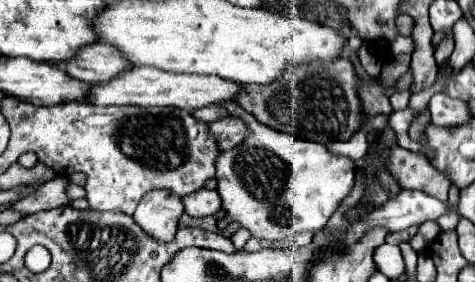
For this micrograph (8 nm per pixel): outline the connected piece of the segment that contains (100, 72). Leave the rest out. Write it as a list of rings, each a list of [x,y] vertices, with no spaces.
[[[89,43],[77,49],[77,53],[71,59],[65,61],[49,61],[49,65],[61,69],[73,79],[93,83],[93,81],[105,81],[109,77],[115,77],[121,69],[129,69],[129,63],[117,53],[111,45],[105,43]]]

